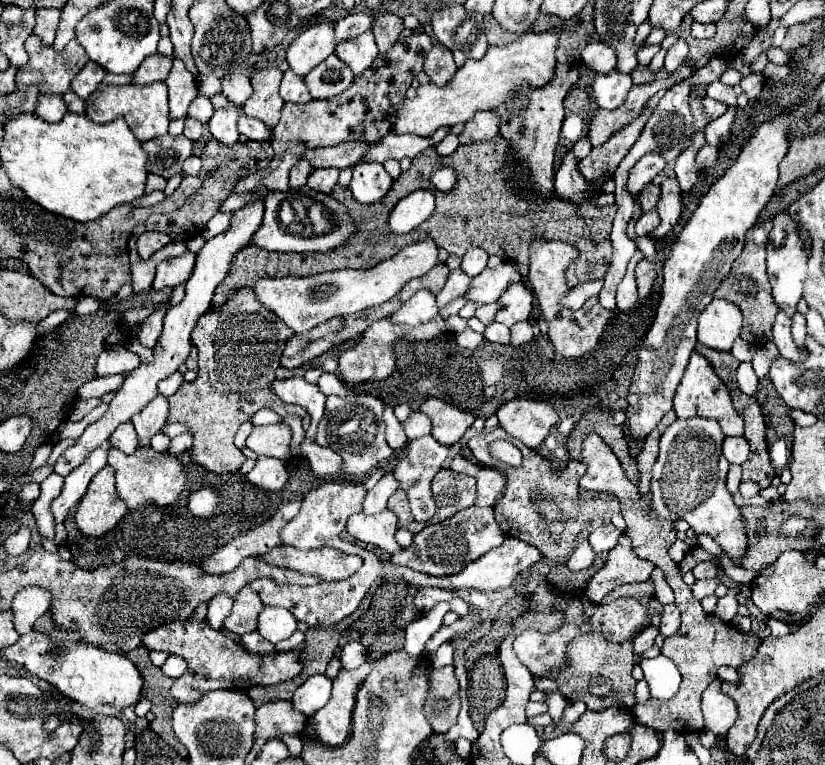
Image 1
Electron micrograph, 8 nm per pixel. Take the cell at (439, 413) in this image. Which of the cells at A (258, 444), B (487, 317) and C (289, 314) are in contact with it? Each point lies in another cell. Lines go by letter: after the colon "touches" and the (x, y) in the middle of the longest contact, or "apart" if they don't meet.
A: apart
B: apart
C: apart

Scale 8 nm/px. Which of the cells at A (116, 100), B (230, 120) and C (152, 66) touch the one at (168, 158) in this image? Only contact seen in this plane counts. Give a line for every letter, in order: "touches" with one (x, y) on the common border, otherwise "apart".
A: touches (155, 136)
B: apart
C: apart

